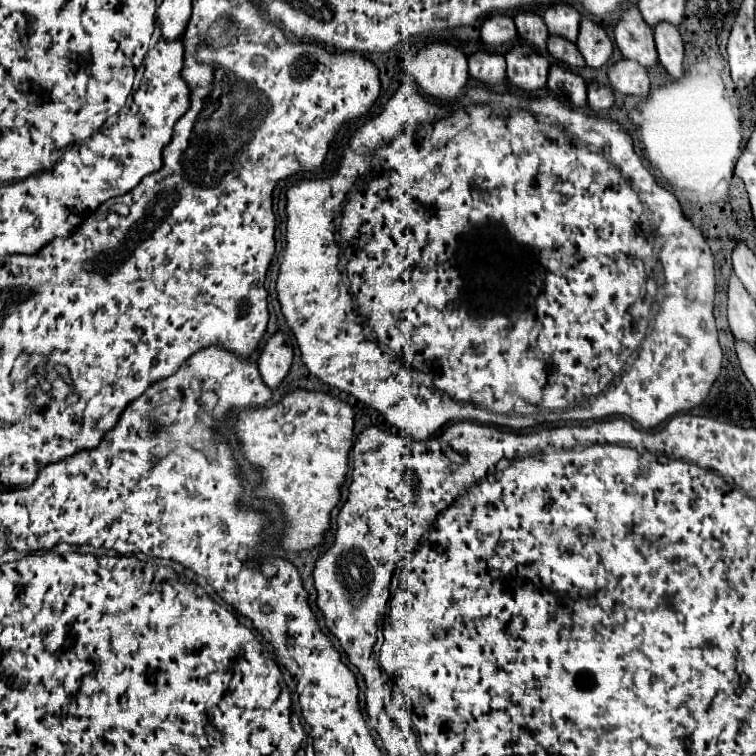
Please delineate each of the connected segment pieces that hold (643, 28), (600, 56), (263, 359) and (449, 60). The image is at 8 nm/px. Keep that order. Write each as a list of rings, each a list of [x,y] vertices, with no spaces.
[[[638,8],[628,10],[620,18],[620,22],[614,28],[614,38],[624,58],[634,60],[644,68],[658,66],[658,54],[654,46],[652,28],[642,20]]]
[[[582,18],[582,22],[580,22],[580,36],[576,40],[576,46],[590,68],[602,68],[612,58],[610,38],[606,36],[606,32],[600,24],[596,24],[588,18]]]
[[[276,332],[264,346],[258,358],[258,370],[268,388],[278,388],[280,382],[288,376],[294,358],[292,340],[284,332]]]
[[[426,42],[417,54],[404,58],[403,69],[411,75],[422,92],[434,100],[454,100],[462,94],[468,84],[468,62],[466,56],[446,42]]]

